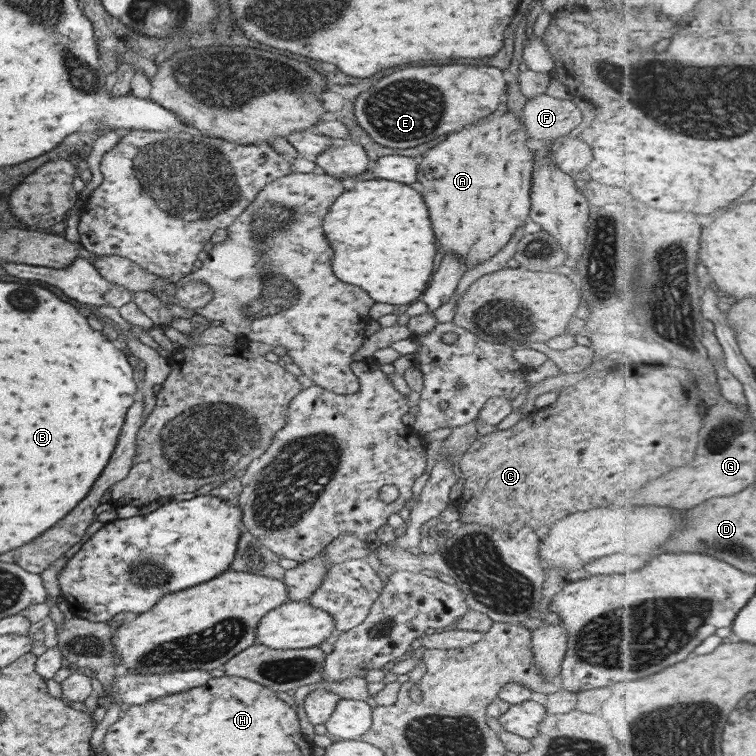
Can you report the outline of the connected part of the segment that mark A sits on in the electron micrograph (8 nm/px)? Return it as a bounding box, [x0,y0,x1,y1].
[416,105,532,271]

